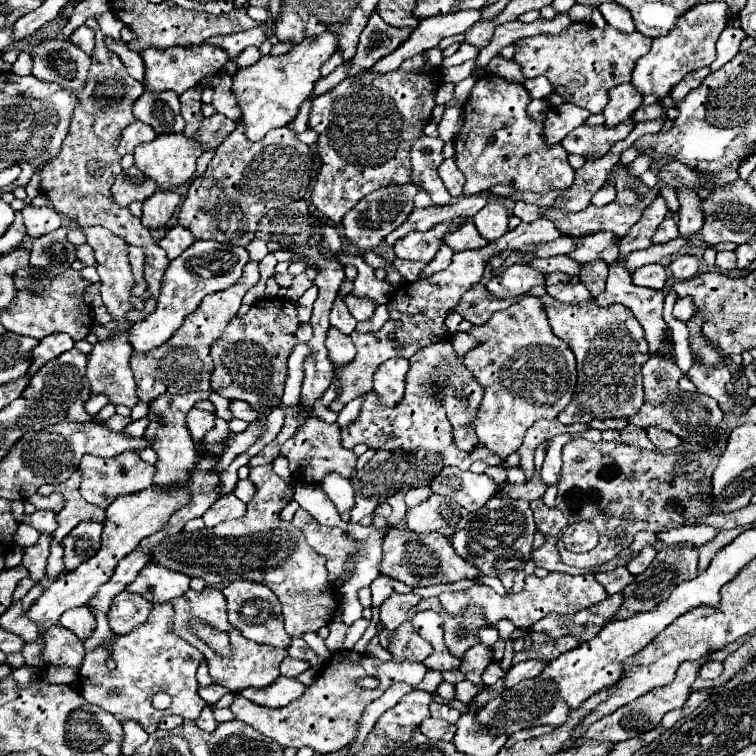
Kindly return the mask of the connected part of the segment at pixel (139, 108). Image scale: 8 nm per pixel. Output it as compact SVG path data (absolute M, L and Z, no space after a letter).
M172 90L166 92L144 92L134 102L134 116L152 126L156 134L166 132L182 132L184 130L184 118L180 116L180 102L178 94Z

